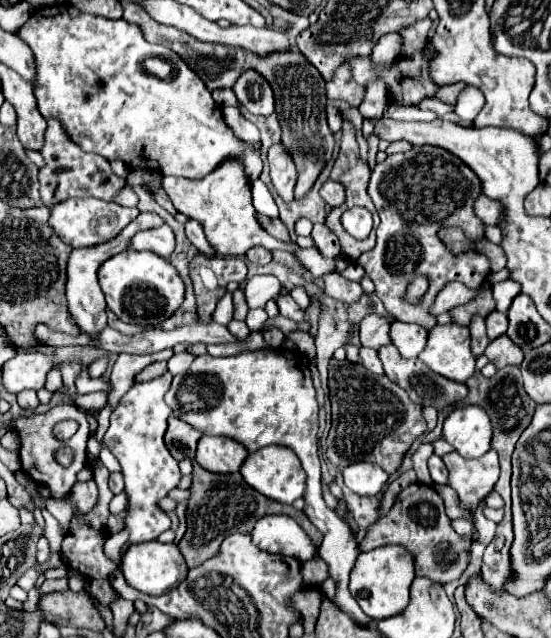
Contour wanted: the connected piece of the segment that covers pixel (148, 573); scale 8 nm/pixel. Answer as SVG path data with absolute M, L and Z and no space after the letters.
M145 541L131 545L123 555L121 571L131 587L147 595L163 595L169 589L177 587L187 577L187 565L183 555L179 553L179 547L175 543L159 543L159 541Z

